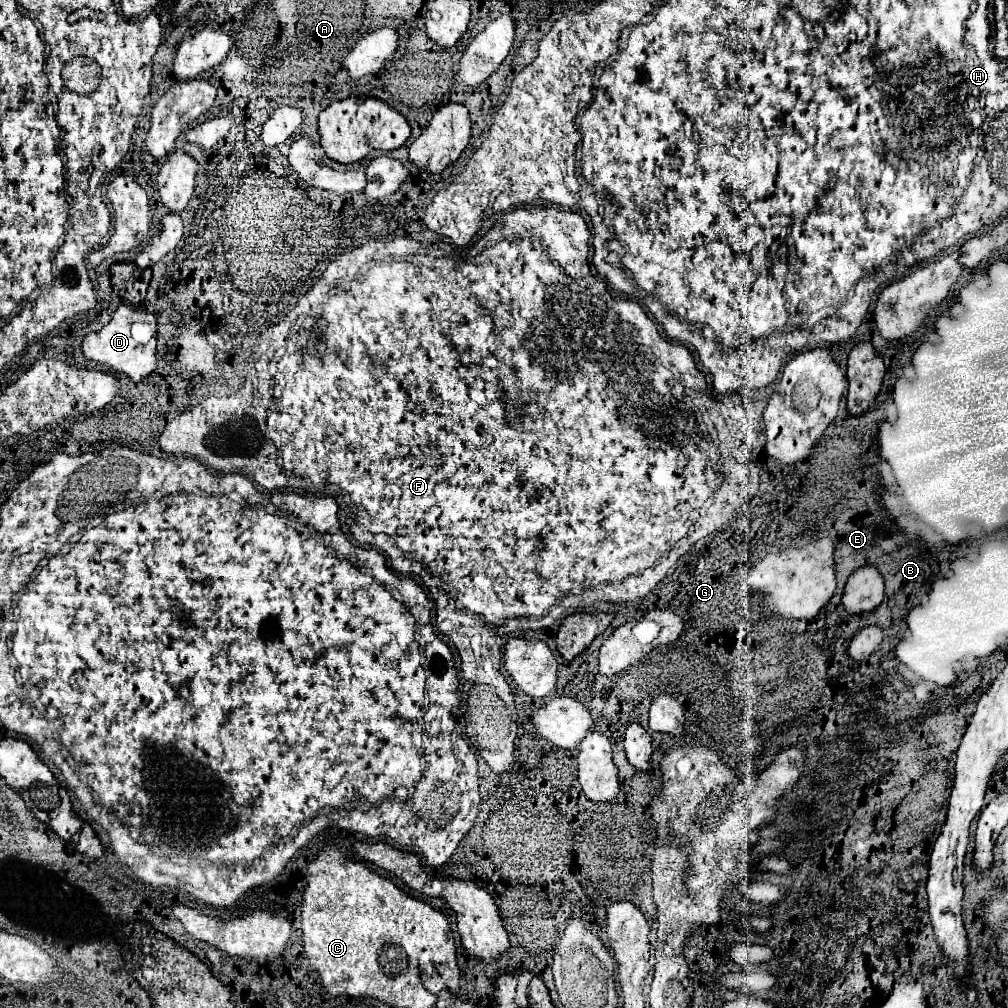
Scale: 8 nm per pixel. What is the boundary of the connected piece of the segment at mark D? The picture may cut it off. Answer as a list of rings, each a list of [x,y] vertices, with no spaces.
[[[118,306],[112,320],[102,330],[84,338],[82,350],[88,360],[108,364],[114,370],[124,372],[130,380],[140,382],[156,370],[156,316],[130,310],[128,306]]]

